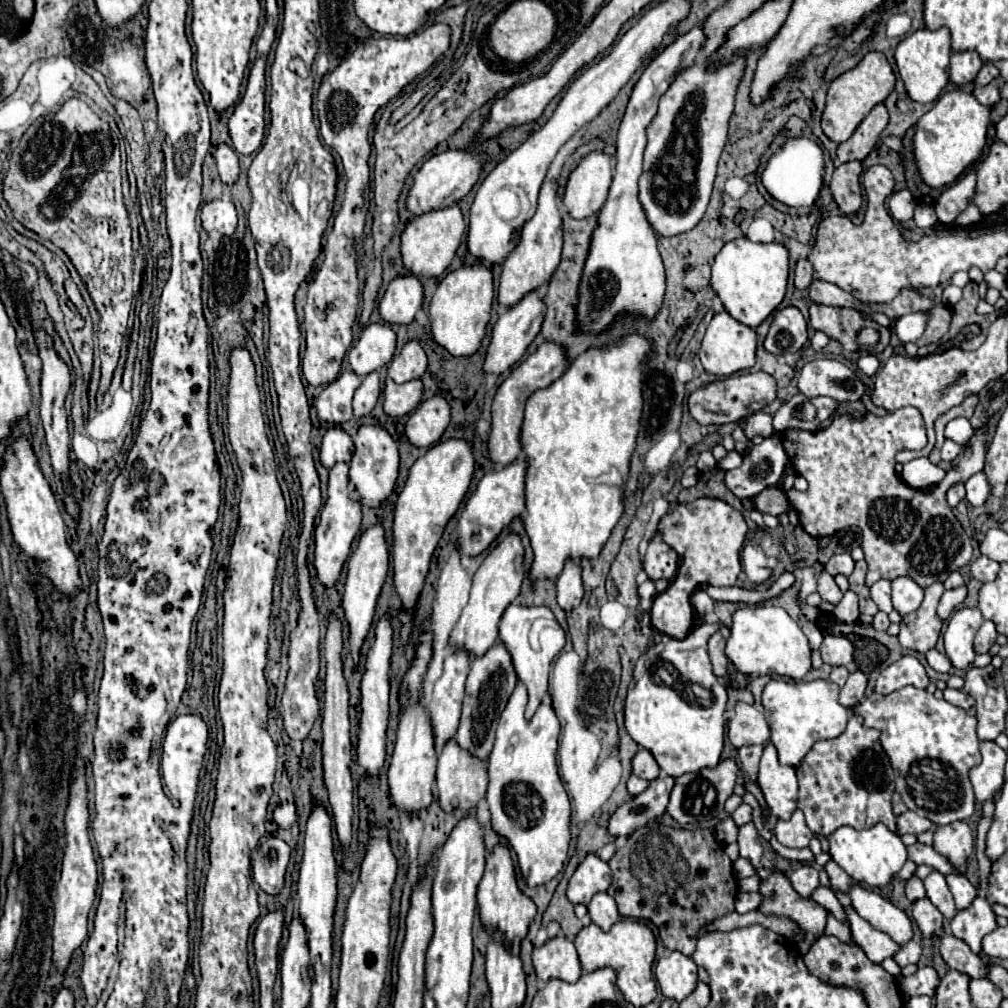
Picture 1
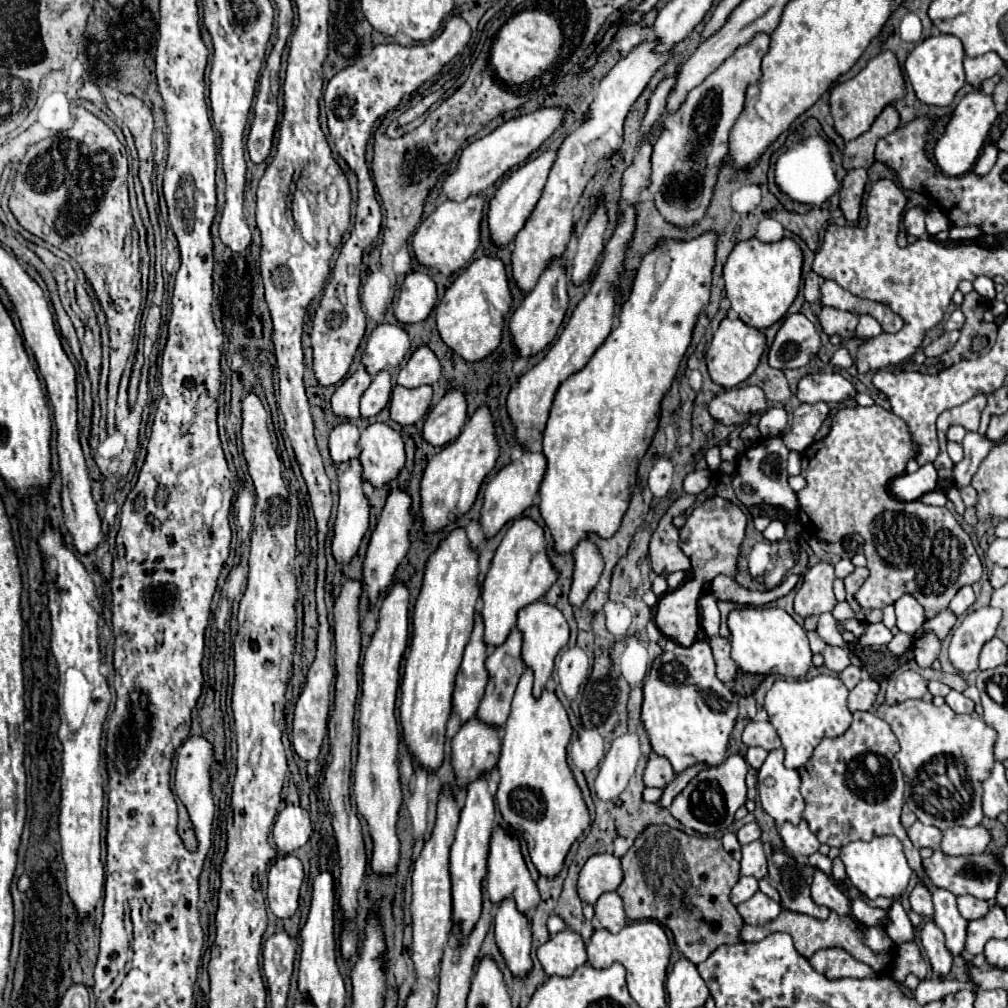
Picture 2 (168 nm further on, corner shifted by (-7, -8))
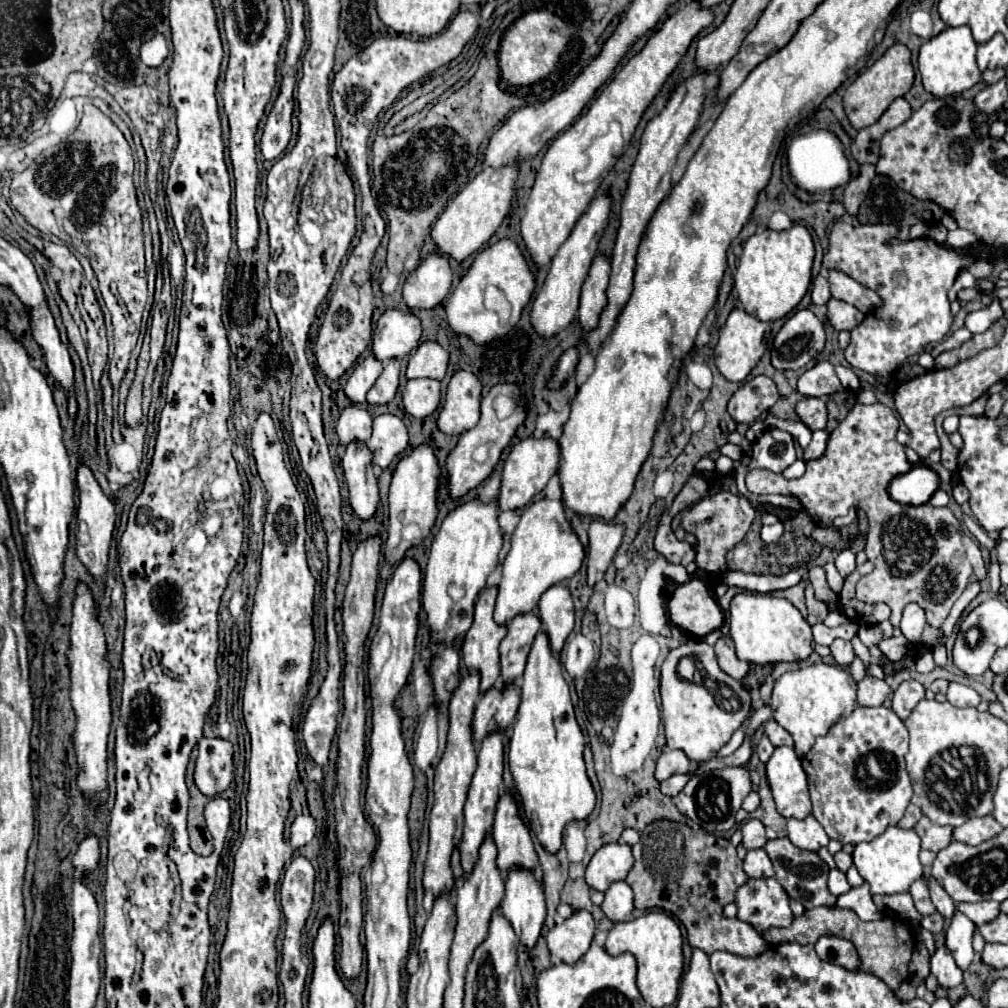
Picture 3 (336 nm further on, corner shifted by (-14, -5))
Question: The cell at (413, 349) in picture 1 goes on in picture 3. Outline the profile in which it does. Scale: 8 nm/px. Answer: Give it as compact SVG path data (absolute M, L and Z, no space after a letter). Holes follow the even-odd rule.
M423 342L417 352L409 358L407 378L433 378L443 380L447 372L449 354L437 342Z

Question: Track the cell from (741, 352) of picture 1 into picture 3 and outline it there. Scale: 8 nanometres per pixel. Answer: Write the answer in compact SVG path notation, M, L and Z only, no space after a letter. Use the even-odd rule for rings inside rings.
M735 308L725 326L719 330L719 342L715 346L715 366L729 382L743 382L747 374L757 366L759 358L765 352L765 334L769 330L769 324L759 322L757 318L749 316L745 310Z

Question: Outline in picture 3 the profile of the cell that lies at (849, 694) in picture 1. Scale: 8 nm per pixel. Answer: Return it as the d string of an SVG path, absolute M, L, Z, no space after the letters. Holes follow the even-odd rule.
M865 676L857 684L857 704L859 706L881 706L889 692L891 692L891 688L887 686L885 680Z

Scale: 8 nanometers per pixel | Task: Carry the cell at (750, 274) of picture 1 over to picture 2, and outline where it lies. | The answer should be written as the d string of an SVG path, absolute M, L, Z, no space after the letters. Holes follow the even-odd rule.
M790 237L774 243L762 243L758 239L742 241L732 249L724 265L726 297L730 299L732 309L740 315L740 319L754 329L766 329L784 317L798 295L800 281L802 249Z

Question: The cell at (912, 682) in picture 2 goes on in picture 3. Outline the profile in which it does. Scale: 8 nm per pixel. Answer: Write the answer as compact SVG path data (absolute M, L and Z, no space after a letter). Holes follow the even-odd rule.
M917 680L901 682L899 688L893 692L893 712L901 720L905 720L923 696L925 696L925 688L921 682L917 682Z

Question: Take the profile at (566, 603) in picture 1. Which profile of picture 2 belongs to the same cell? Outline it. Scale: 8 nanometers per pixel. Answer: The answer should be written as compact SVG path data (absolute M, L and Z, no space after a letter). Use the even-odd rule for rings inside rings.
M582 539L574 549L574 563L570 603L574 607L580 607L596 587L604 569L604 559L600 555L600 549L590 539Z

